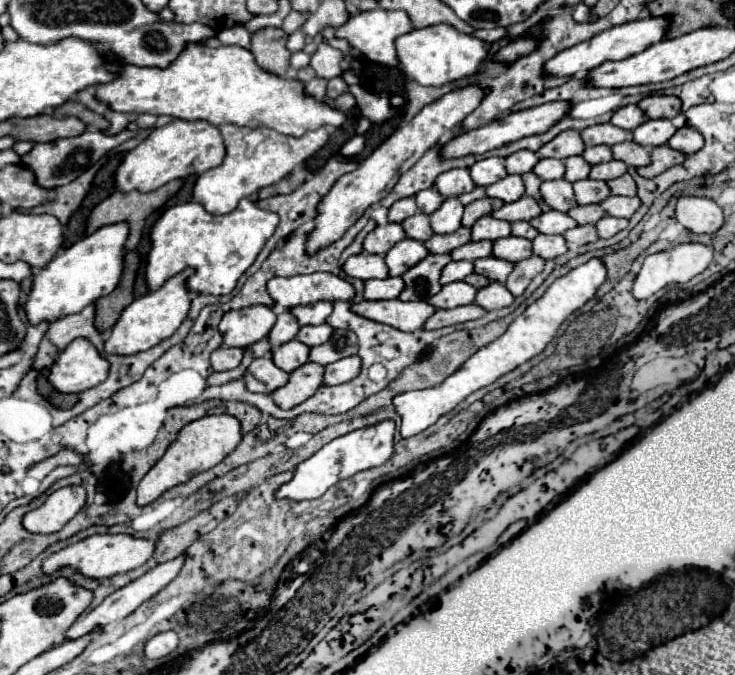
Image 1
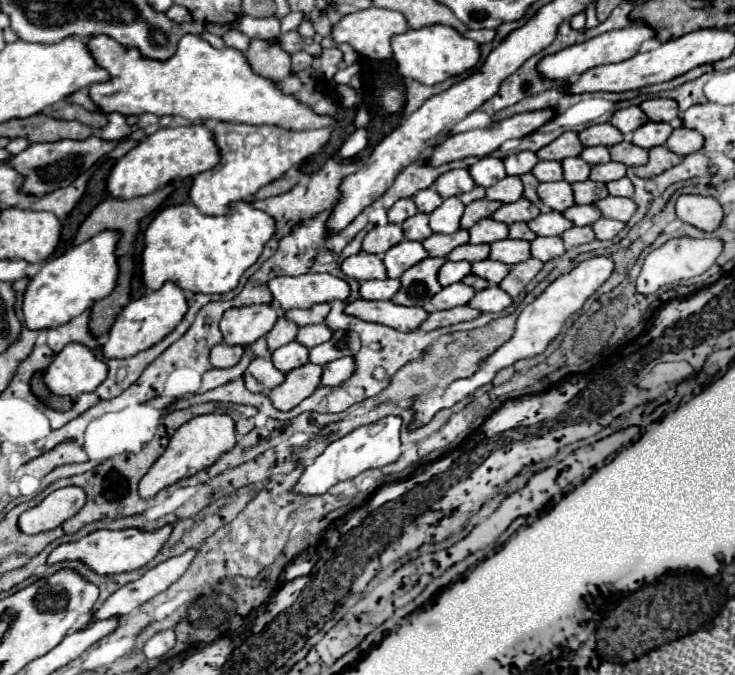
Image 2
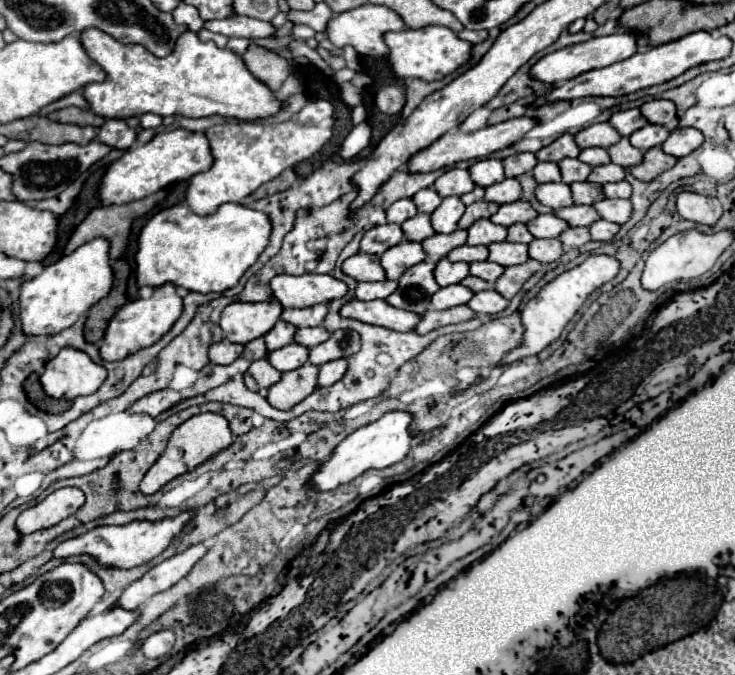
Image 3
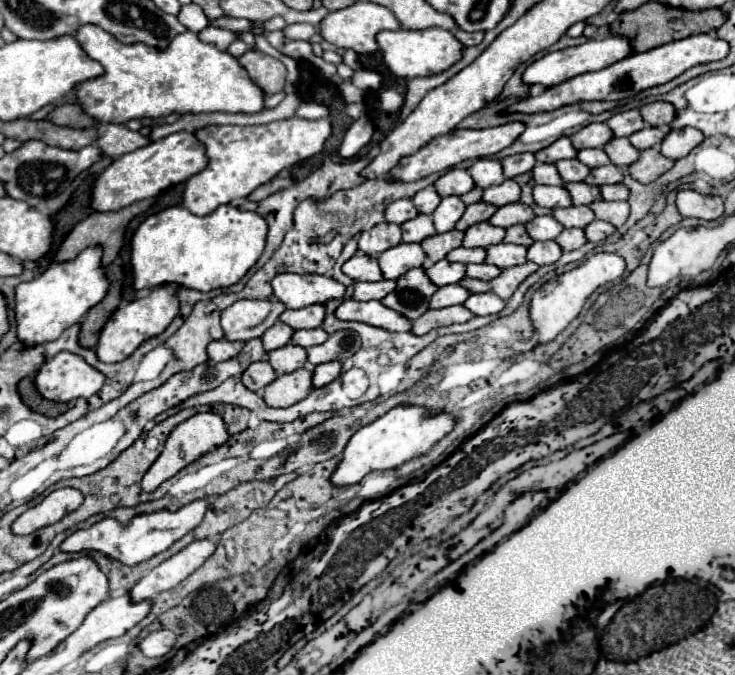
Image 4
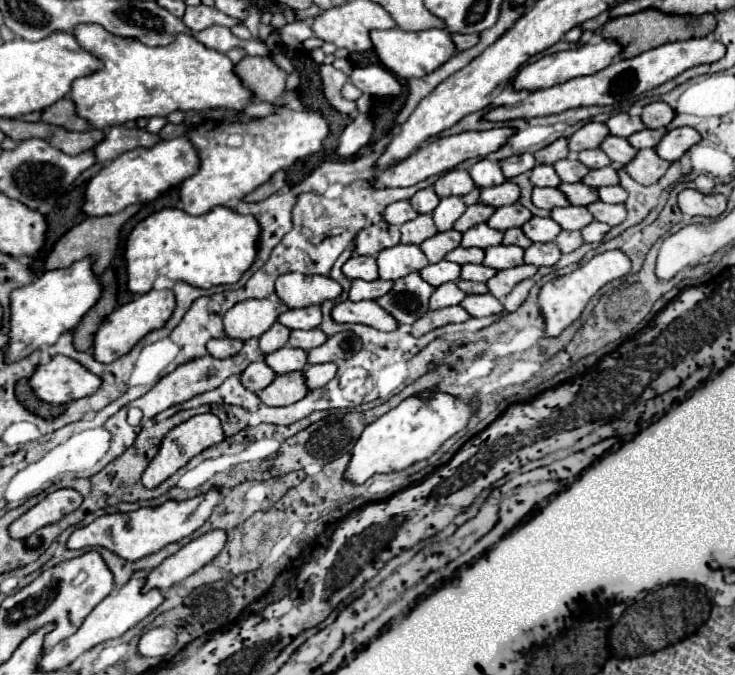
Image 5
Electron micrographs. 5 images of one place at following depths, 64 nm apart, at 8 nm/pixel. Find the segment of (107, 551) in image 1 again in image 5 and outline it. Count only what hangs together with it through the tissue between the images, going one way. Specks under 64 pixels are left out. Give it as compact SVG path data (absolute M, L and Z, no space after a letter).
M210 488L208 492L188 498L188 500L168 500L156 508L138 508L134 512L116 512L116 514L104 514L96 518L92 524L76 528L68 540L70 550L80 550L86 546L102 546L112 550L124 560L140 560L148 554L158 552L170 542L178 542L184 536L190 536L194 530L198 530L212 514L214 506L218 506L224 500L224 492L220 488Z

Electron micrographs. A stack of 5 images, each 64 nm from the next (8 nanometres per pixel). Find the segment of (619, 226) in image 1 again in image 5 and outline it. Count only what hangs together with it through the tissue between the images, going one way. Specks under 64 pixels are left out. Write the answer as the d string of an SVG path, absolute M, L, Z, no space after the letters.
M590 222L588 226L582 228L582 238L586 242L602 242L602 238L608 234L610 226L608 224L602 224L602 222Z

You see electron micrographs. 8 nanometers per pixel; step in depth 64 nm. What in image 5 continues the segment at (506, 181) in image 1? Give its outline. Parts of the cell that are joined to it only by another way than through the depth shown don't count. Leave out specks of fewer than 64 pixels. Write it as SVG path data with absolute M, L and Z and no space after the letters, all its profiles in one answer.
M504 182L500 186L490 186L480 190L480 202L492 208L502 208L508 204L516 204L520 198L520 188L512 182Z

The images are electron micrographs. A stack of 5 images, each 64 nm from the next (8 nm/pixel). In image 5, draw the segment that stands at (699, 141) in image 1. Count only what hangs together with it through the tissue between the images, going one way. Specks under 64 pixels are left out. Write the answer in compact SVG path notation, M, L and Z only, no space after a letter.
M674 128L664 134L660 144L656 146L656 154L662 160L674 162L678 160L690 146L694 146L700 140L700 134L694 128Z

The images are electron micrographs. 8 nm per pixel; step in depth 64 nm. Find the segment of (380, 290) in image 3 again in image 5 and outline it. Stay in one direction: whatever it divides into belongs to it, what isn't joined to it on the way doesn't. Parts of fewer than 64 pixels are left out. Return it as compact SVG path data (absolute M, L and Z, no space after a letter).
M352 280L352 288L348 298L352 302L360 302L360 300L378 300L380 296L388 294L390 288L394 286L394 282L386 282L386 280Z

